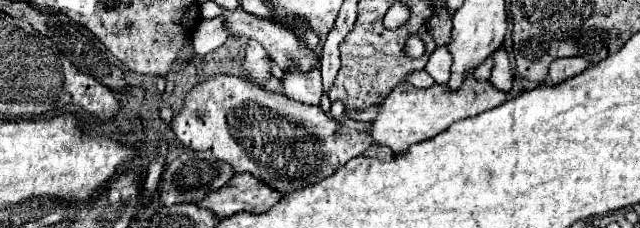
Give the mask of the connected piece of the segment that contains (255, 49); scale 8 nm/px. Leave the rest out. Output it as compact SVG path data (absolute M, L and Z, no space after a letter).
M250 41L248 53L244 59L244 69L252 75L252 81L264 83L270 77L270 69L268 69L266 59L268 59L268 53L262 49L262 45L258 41Z

